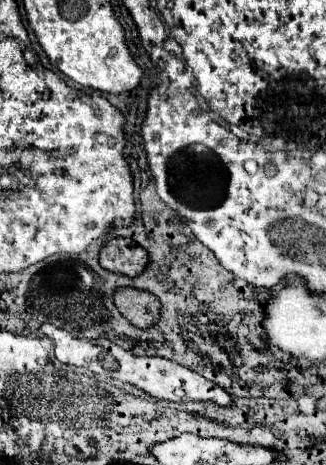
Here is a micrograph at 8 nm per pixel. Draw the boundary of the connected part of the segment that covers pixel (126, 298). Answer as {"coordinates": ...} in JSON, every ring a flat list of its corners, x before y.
{"coordinates":[[115,288,113,302,117,310,137,328,149,328,157,322,159,300,137,288]]}

